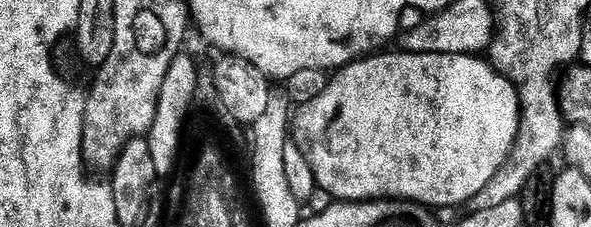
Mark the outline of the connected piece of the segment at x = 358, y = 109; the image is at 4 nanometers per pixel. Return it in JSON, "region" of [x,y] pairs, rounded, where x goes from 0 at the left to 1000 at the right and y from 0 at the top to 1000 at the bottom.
{"region":[[[663,229],[665,238],[631,238],[626,256],[606,251],[587,291],[575,295],[555,348],[550,396],[533,441],[514,454],[509,485],[501,489],[499,551],[492,590],[504,643],[519,687],[526,740],[533,758],[533,793],[543,784],[543,687],[557,687],[574,714],[591,722],[631,722],[635,740],[645,731],[651,749],[651,775],[665,775],[668,802],[675,802],[675,846],[651,846],[651,881],[690,881],[709,890],[714,907],[741,916],[739,907],[773,907],[778,890],[792,894],[800,855],[810,846],[817,811],[838,771],[839,749],[861,692],[861,665],[873,617],[875,568],[880,537],[880,441],[875,432],[873,388],[853,344],[819,251],[799,238],[738,238],[736,229],[716,229],[714,238],[690,238]]]}

